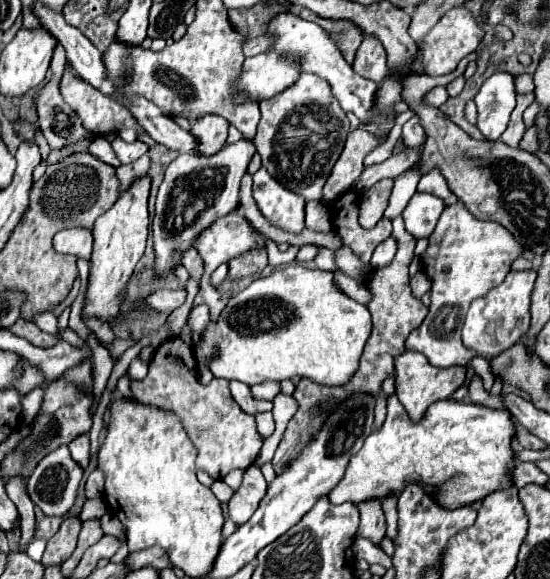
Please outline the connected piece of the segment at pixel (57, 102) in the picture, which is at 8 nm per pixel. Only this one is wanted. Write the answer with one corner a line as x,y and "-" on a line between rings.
56,45
50,63
53,72
51,83
47,83
37,99
39,129
43,131
51,149
65,149
75,145
79,139
93,139
97,133
91,133
83,127
79,115
63,101
59,93
61,79
66,63
66,53
62,45

